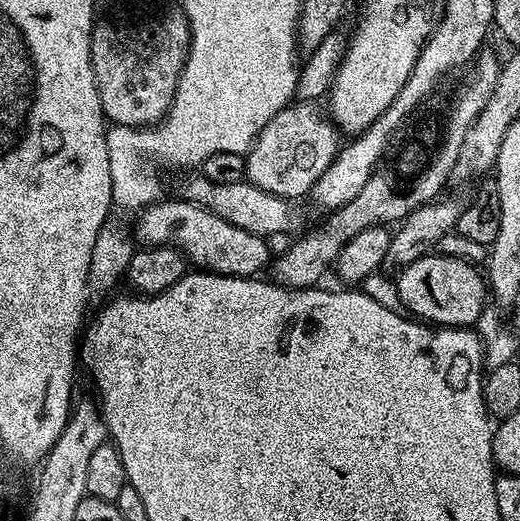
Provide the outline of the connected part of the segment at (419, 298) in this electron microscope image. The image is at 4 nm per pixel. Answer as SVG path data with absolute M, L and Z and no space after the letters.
M426 254L396 273L395 283L405 312L433 326L463 328L476 325L487 307L487 280L457 256Z

